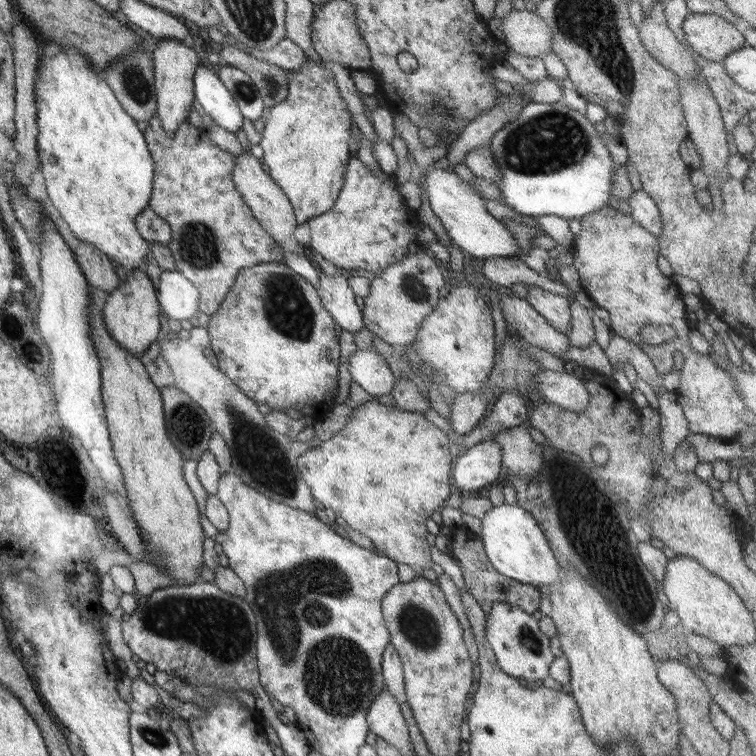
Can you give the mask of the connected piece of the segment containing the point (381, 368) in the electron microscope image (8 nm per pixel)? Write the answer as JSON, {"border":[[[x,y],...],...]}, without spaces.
{"border":[[[359,349],[349,356],[348,361],[347,371],[355,385],[373,398],[387,401],[395,380],[387,362],[377,352]]]}

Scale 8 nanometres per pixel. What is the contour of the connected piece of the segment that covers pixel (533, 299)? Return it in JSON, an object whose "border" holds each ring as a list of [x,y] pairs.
{"border":[[[525,285],[526,301],[533,310],[559,333],[567,333],[570,328],[570,303],[565,297],[544,291],[533,285]]]}

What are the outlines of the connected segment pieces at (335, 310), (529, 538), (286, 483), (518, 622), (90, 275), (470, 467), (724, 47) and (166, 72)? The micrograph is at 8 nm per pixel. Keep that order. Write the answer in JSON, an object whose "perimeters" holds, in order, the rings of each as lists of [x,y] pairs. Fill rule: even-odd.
{"perimeters":[[[[320,272],[316,292],[333,323],[341,330],[354,334],[363,328],[362,311],[353,301],[354,294],[346,281],[348,277],[346,274],[330,276]]],[[[502,504],[491,507],[480,520],[481,538],[490,565],[501,575],[514,581],[531,585],[551,585],[559,581],[560,568],[545,540],[541,528],[531,513],[519,505]]],[[[196,327],[191,334],[190,340],[179,340],[175,336],[170,340],[161,338],[159,342],[159,355],[167,362],[175,378],[173,387],[189,396],[206,412],[212,428],[223,438],[231,455],[230,466],[241,482],[273,502],[313,514],[317,510],[314,498],[297,470],[296,461],[319,442],[313,438],[298,442],[270,429],[264,416],[257,411],[257,404],[241,393],[223,372],[214,368],[203,356],[203,347],[209,343],[207,330]]],[[[504,602],[493,603],[485,615],[485,640],[489,643],[501,672],[525,681],[543,680],[554,656],[549,650],[549,637],[538,627],[538,620]]],[[[79,241],[74,251],[74,258],[83,276],[99,297],[109,294],[119,286],[120,280],[115,275],[114,267],[109,263],[109,257],[93,248],[93,245]]],[[[487,438],[455,458],[451,478],[463,493],[496,483],[501,470],[501,450]]],[[[687,13],[681,22],[685,43],[694,53],[721,63],[725,55],[744,46],[744,35],[716,14]]],[[[175,38],[161,39],[151,52],[154,88],[156,96],[156,115],[161,122],[161,128],[169,134],[177,130],[177,126],[187,119],[192,106],[193,72],[197,68],[197,56],[191,48]]]]}

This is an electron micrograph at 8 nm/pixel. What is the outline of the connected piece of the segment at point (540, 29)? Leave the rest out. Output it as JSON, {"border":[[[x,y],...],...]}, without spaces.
{"border":[[[512,8],[502,17],[501,32],[507,50],[539,58],[551,51],[551,30],[531,11]]]}

